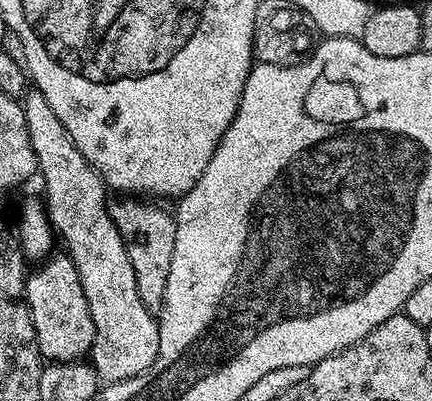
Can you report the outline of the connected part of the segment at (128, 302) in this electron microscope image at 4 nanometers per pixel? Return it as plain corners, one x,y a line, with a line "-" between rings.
28,89
21,99
25,128
29,128
29,144
33,144
33,152
37,156
38,173
43,174
43,186
47,189
45,209
51,221
54,233
63,237
65,253
73,260
79,273
81,288
85,288
85,300
89,300
89,312
95,325
95,339
91,345
89,361
99,373
104,383
110,384
129,380
138,374
144,374
157,360
159,347
159,324
156,315
141,304
141,296
137,296
137,276
133,276
133,264
129,264
129,252
125,252
125,244
121,240
121,232
107,211
109,205
109,187
103,177
91,167
89,160
81,156
79,149
73,144
69,132
65,132
65,124
57,117
57,112
49,108
49,100
37,89

